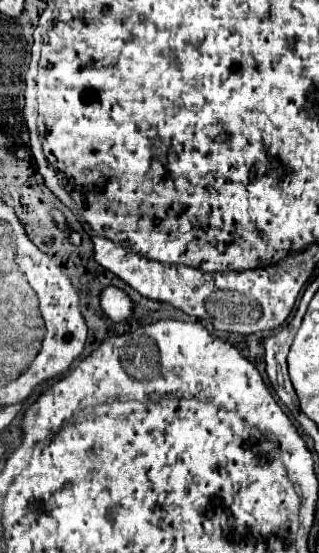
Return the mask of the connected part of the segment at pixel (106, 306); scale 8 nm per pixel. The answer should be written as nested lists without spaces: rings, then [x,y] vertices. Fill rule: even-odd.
[[[112,285],[102,291],[100,303],[102,303],[104,313],[112,321],[126,321],[126,319],[132,317],[132,301],[130,301],[130,297],[126,293],[122,293],[120,289],[112,287]]]

